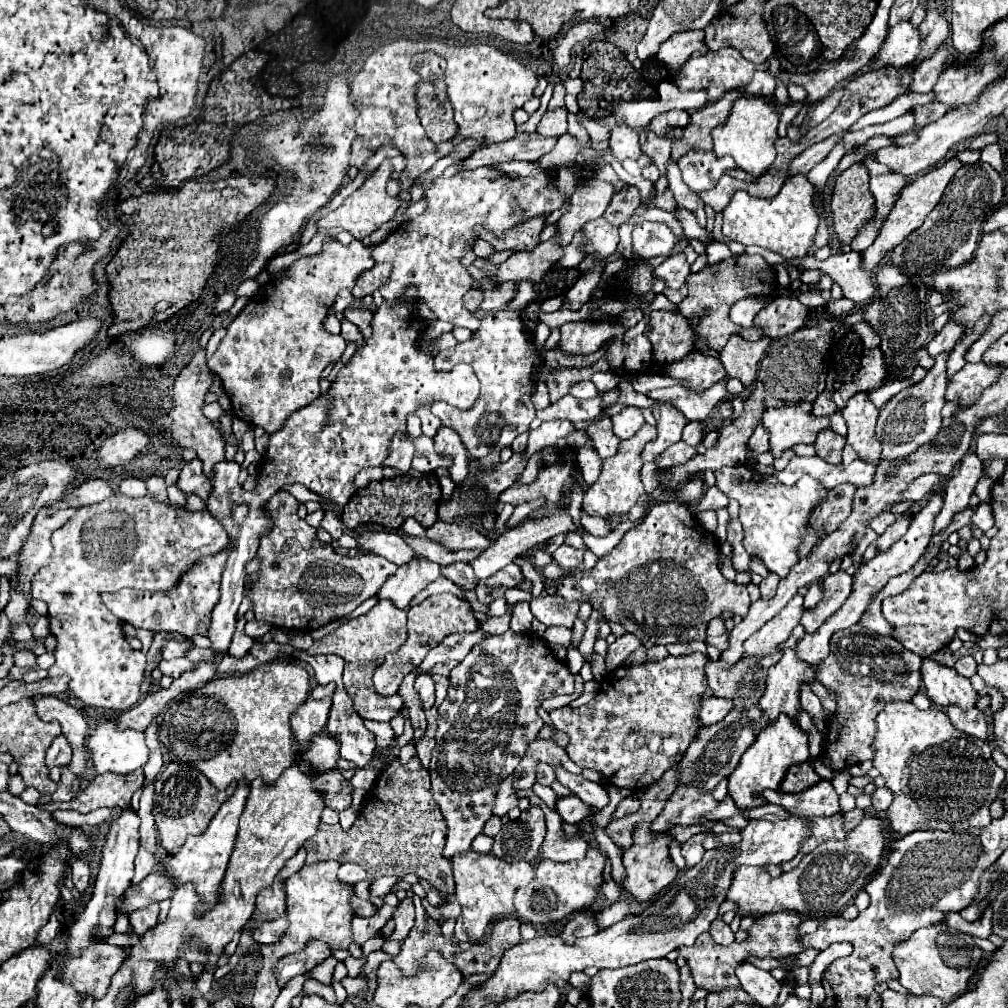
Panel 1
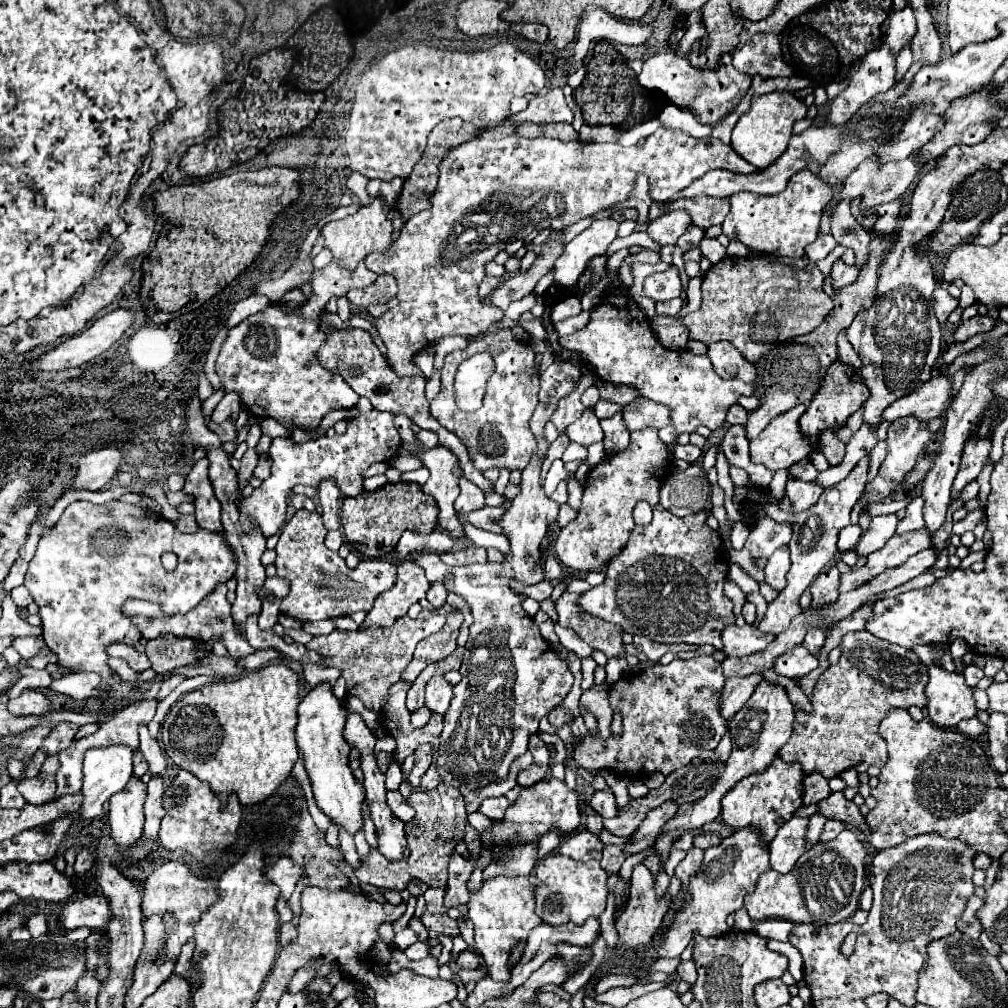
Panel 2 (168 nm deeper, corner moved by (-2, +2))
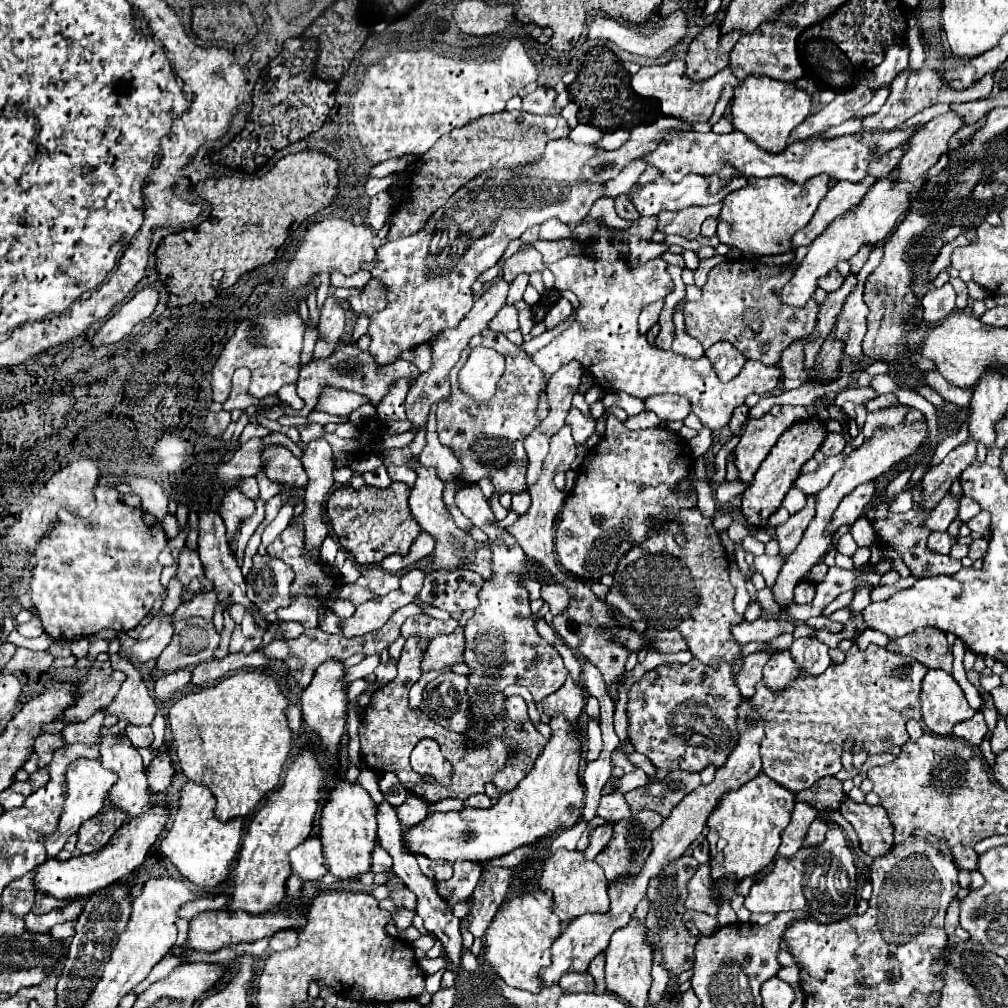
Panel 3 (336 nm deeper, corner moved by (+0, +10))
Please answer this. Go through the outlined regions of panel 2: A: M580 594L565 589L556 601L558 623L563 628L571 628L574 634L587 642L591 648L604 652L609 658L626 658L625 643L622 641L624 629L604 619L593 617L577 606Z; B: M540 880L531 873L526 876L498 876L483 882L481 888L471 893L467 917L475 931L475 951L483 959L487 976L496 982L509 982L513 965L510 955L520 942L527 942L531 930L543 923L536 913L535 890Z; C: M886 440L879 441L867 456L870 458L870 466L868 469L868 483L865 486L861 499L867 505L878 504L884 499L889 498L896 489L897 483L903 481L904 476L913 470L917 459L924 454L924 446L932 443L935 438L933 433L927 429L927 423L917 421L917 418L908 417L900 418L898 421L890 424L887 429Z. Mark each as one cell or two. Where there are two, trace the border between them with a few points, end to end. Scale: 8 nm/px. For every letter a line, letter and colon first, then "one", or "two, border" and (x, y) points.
A: one
B: one
C: two, border (886, 440), (887, 452), (884, 456), (885, 458), (881, 462), (877, 474), (868, 482)

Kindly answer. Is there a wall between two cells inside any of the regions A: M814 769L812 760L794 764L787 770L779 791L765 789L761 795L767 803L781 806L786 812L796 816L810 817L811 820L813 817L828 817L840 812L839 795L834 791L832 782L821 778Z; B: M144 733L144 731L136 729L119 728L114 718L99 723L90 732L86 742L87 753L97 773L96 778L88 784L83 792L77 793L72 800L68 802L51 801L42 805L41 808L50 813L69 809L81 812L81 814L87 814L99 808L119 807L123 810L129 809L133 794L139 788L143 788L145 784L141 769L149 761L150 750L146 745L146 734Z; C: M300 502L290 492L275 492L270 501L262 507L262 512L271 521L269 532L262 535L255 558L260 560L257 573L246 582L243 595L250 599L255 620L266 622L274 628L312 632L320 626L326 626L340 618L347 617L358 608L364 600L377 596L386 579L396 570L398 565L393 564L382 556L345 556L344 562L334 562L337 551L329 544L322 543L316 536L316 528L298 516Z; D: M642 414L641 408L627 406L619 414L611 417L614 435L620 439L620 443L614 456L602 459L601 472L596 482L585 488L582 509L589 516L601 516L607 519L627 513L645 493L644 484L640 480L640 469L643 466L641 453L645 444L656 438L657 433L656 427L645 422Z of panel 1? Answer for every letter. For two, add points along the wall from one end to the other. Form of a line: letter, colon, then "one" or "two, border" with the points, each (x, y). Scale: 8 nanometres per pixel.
A: two, border (821, 779), (802, 791), (784, 792), (781, 789), (779, 790)
B: two, border (140, 769), (135, 769), (127, 774), (116, 774), (106, 771), (97, 775)
C: one
D: two, border (645, 422), (632, 435), (620, 439)

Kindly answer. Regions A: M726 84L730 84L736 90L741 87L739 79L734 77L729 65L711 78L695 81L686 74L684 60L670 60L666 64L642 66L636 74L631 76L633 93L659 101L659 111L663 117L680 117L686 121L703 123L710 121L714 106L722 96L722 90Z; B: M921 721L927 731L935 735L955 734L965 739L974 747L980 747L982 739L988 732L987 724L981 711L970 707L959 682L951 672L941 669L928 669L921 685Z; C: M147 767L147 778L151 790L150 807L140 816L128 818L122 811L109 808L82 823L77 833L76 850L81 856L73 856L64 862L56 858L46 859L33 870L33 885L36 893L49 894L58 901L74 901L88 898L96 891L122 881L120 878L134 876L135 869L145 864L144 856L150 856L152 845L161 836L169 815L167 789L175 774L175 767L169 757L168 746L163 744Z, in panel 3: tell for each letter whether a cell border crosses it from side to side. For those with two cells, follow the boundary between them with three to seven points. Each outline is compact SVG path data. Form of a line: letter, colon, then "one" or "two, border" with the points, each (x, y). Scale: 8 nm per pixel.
A: one
B: two, border (977, 711), (970, 717), (959, 721), (952, 728), (953, 733)
C: two, border (128, 818), (99, 849), (92, 853), (81, 855)

